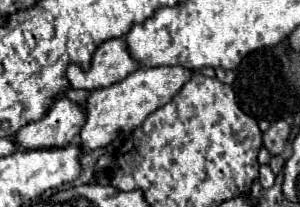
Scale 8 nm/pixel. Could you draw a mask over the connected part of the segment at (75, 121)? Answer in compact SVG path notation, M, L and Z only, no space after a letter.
M58 99L54 107L38 121L24 125L16 143L24 149L48 149L48 147L64 147L68 143L80 141L80 127L84 125L84 107L70 101Z

